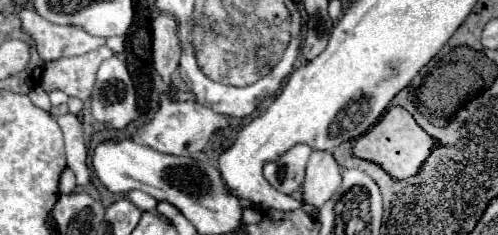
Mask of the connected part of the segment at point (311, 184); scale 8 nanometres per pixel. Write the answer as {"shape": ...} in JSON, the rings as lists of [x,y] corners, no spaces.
{"shape":[[[315,150],[307,164],[301,200],[319,210],[333,196],[339,184],[341,184],[341,168],[335,162],[333,154]]]}

